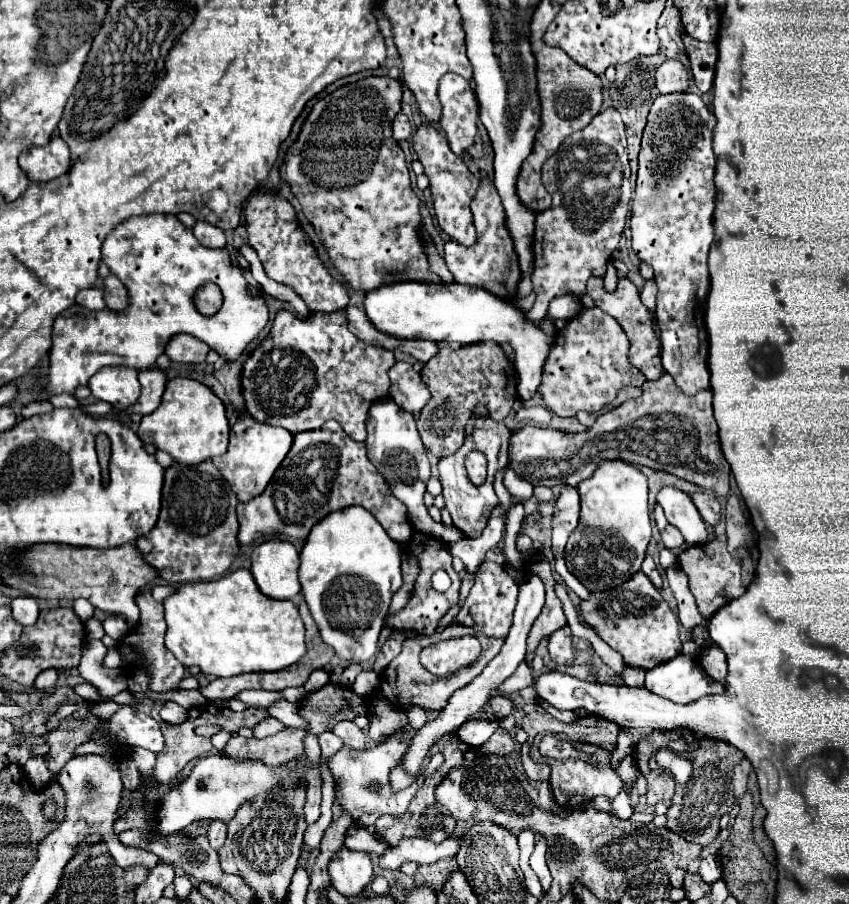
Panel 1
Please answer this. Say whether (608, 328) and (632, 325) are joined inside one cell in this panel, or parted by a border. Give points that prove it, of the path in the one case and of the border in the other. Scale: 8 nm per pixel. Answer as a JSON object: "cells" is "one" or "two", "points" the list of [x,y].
{"cells":"two","points":[[596,306],[619,322],[630,343],[629,361],[648,380]]}

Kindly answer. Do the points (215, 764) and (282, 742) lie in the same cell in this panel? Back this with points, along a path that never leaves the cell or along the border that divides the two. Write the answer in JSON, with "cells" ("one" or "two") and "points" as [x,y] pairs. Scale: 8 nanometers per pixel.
{"cells":"two","points":[[222,753],[224,756],[241,761],[260,761],[267,765],[268,768],[282,767],[296,760],[301,761]]}

